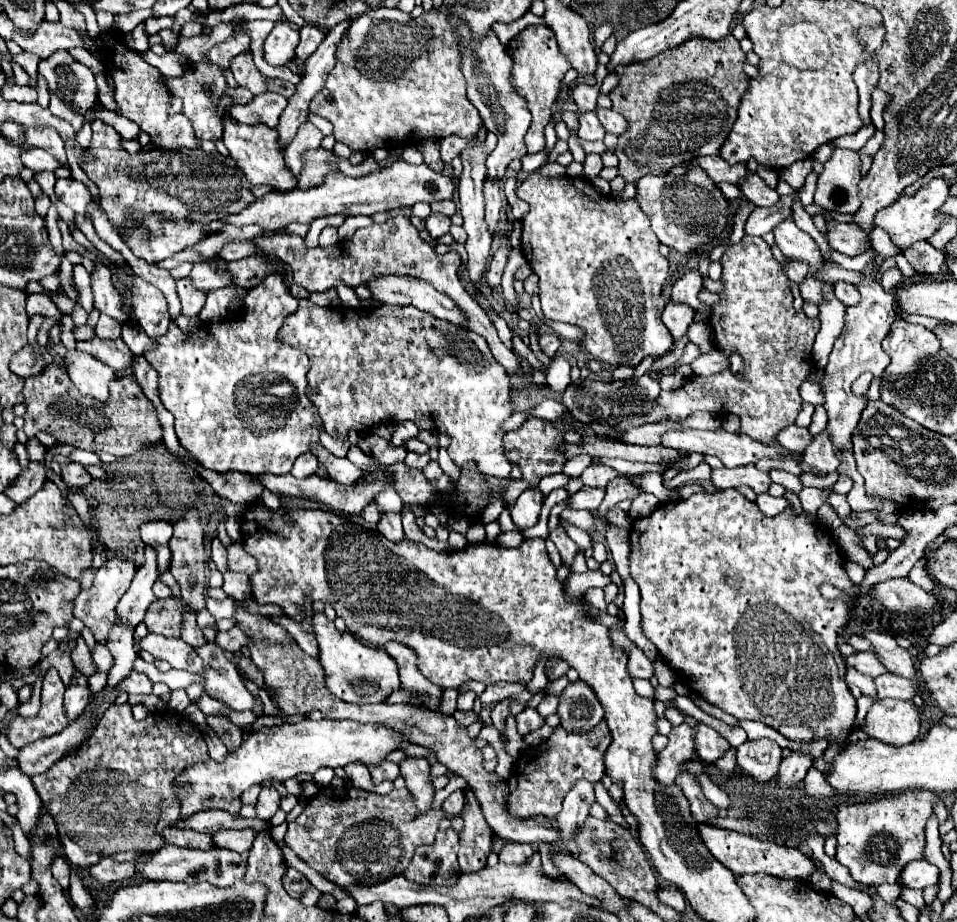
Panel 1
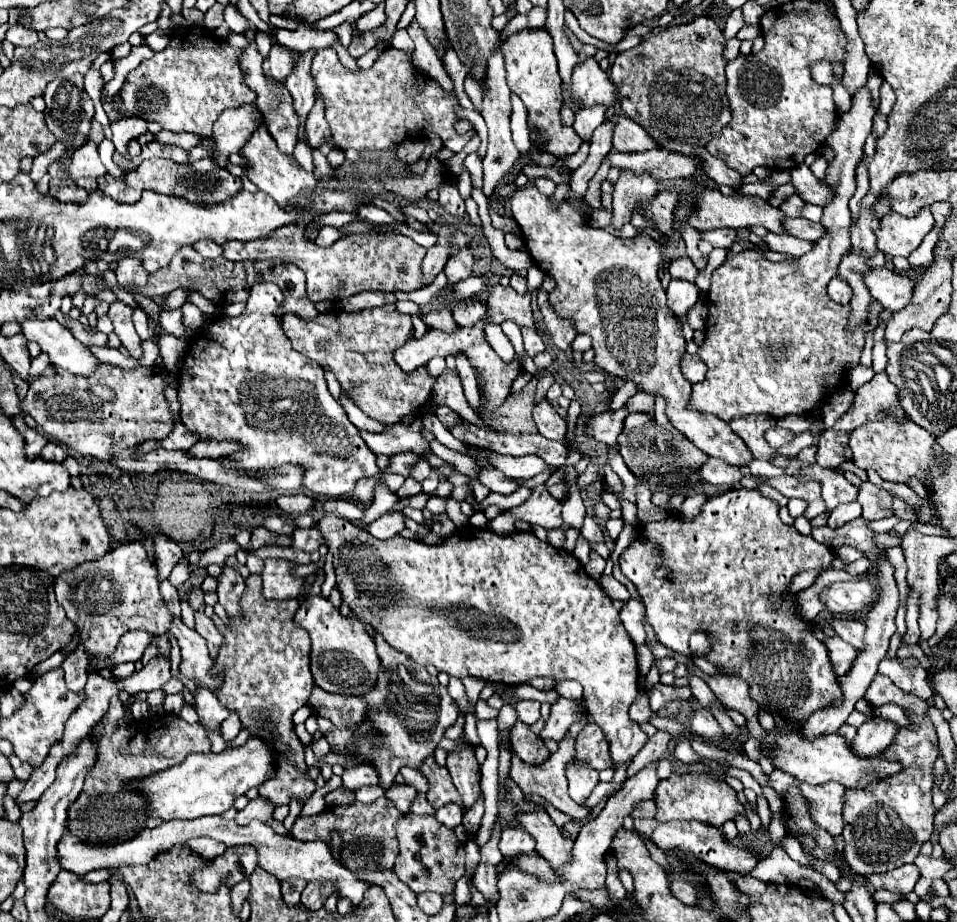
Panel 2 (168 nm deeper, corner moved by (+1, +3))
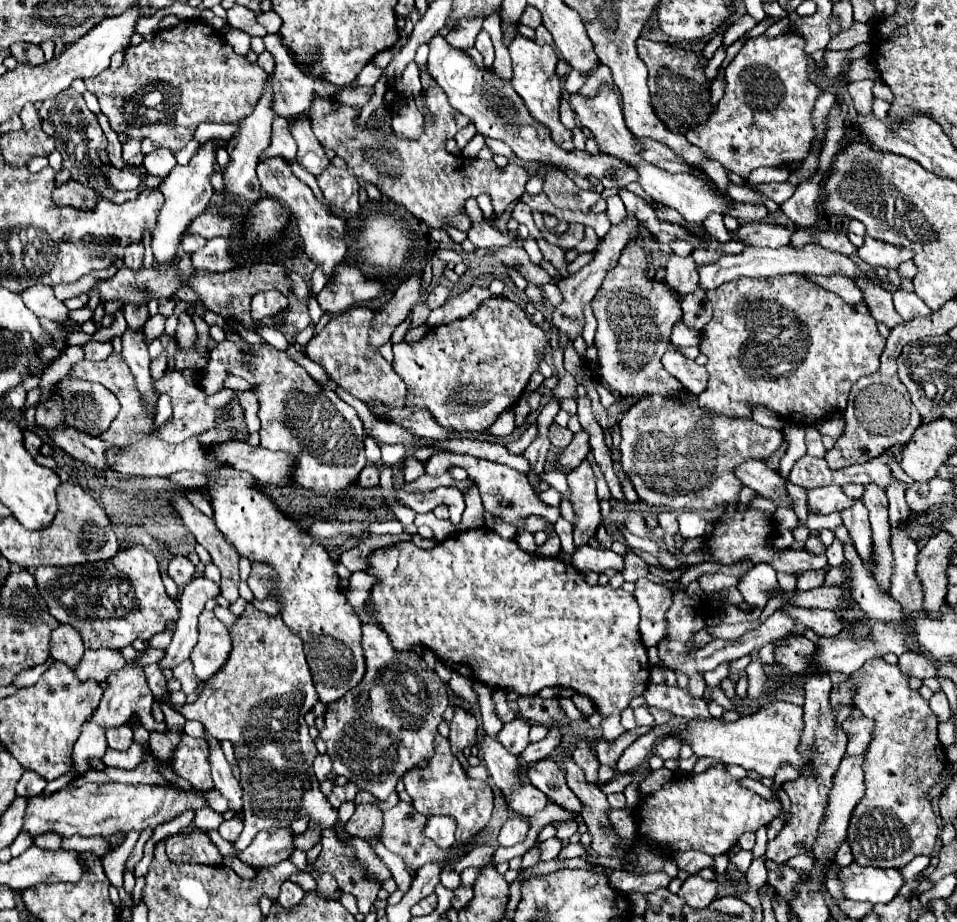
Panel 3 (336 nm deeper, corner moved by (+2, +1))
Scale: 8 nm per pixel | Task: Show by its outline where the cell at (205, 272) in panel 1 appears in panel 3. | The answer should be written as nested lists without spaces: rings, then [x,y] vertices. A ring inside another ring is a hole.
[[[160,313],[148,319],[148,325],[144,325],[144,341],[146,341],[146,343],[158,339],[158,337],[164,333],[164,321],[166,321],[166,319],[164,319]]]

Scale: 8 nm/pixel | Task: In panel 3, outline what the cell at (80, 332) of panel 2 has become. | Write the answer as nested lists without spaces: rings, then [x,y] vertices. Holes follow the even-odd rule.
[[[34,285],[22,291],[22,301],[32,313],[36,313],[38,317],[60,321],[66,317],[68,309],[62,301],[54,301],[54,299],[56,297],[48,285]]]

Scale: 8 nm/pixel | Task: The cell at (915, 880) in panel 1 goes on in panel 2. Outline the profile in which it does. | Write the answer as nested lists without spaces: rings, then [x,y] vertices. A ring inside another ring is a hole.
[[[903,865],[899,869],[887,871],[887,873],[877,873],[877,875],[869,875],[867,877],[869,883],[875,889],[889,889],[901,895],[907,895],[913,891],[915,883],[921,879],[921,873],[917,869],[917,865]]]

